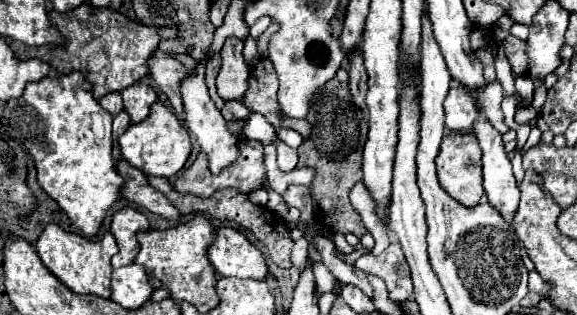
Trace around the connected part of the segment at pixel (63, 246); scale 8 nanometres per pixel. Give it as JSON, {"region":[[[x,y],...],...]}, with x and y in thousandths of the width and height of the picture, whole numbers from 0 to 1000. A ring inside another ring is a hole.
{"region":[[[85,711],[68,762],[61,768],[64,806],[71,832],[92,863],[95,883],[102,883],[123,927],[130,933],[161,933],[175,946],[192,946],[192,819],[203,806],[203,768],[192,737],[172,749],[172,756],[147,756],[137,743],[120,743],[99,711]]]}

